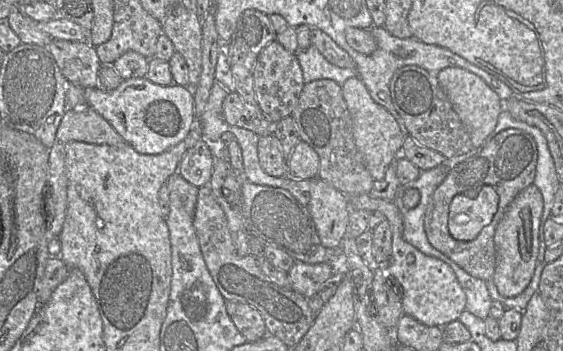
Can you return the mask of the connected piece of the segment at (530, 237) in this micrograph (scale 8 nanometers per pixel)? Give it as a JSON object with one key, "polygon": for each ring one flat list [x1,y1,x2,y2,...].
{"polygon":[[530,185,517,194,506,208,494,234,496,265,492,280,498,292,507,298,516,297,529,285,539,251,539,224,543,212,543,197,539,189]]}

